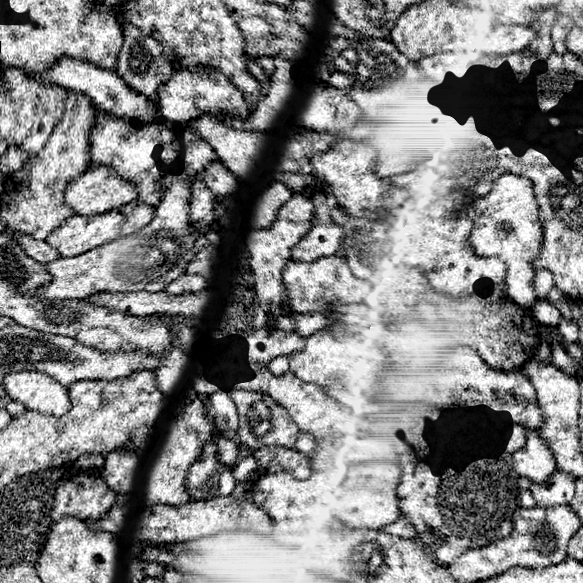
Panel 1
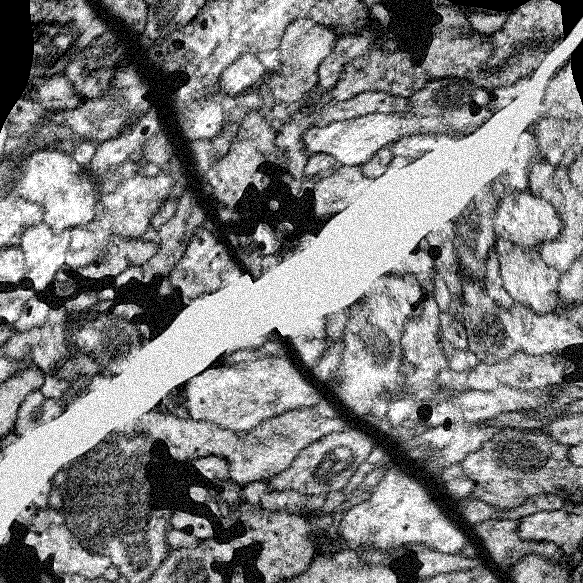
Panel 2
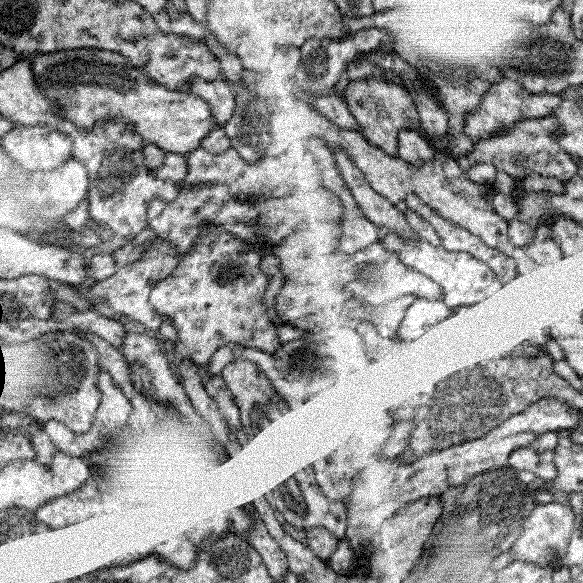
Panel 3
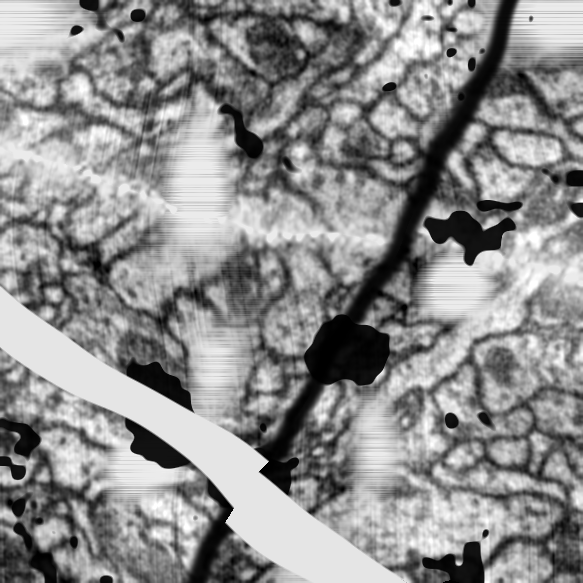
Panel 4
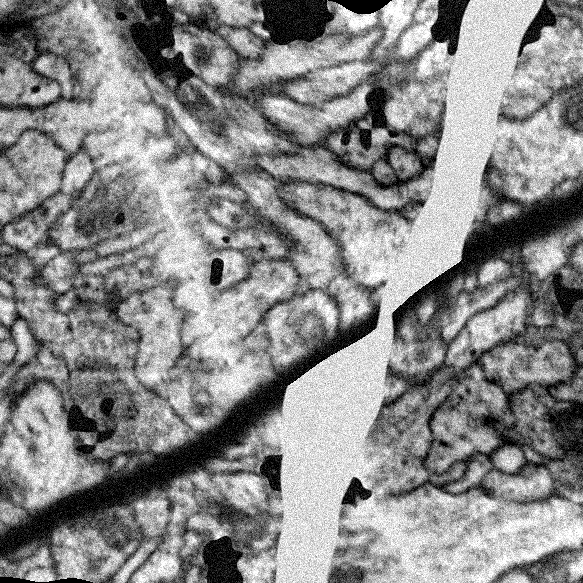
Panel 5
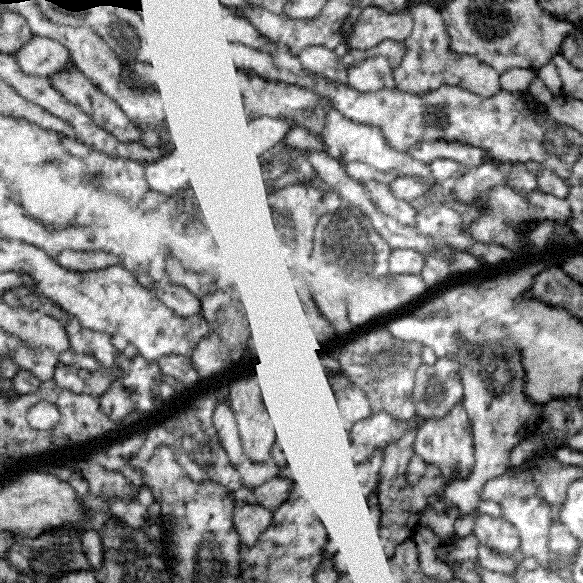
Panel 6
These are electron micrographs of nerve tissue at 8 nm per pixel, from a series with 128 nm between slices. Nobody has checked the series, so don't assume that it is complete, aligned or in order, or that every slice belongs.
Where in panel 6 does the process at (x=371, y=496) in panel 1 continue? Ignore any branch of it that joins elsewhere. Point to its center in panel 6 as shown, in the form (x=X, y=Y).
(x=449, y=444)

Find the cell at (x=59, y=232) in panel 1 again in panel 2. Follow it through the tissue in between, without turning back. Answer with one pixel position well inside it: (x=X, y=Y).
(x=519, y=275)

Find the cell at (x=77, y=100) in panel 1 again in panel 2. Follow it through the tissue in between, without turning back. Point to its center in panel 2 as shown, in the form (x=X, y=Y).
(x=579, y=218)

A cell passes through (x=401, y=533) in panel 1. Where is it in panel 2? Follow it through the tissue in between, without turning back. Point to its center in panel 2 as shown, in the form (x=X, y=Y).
(x=176, y=539)

